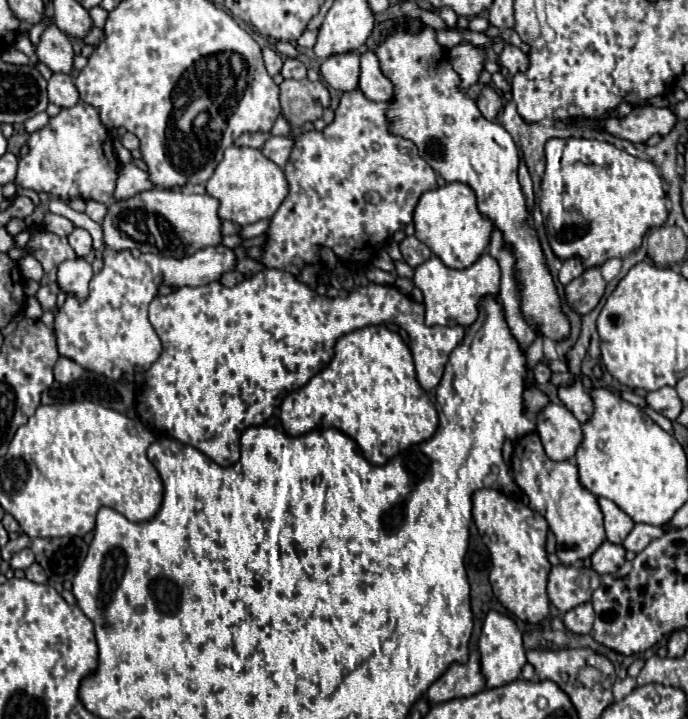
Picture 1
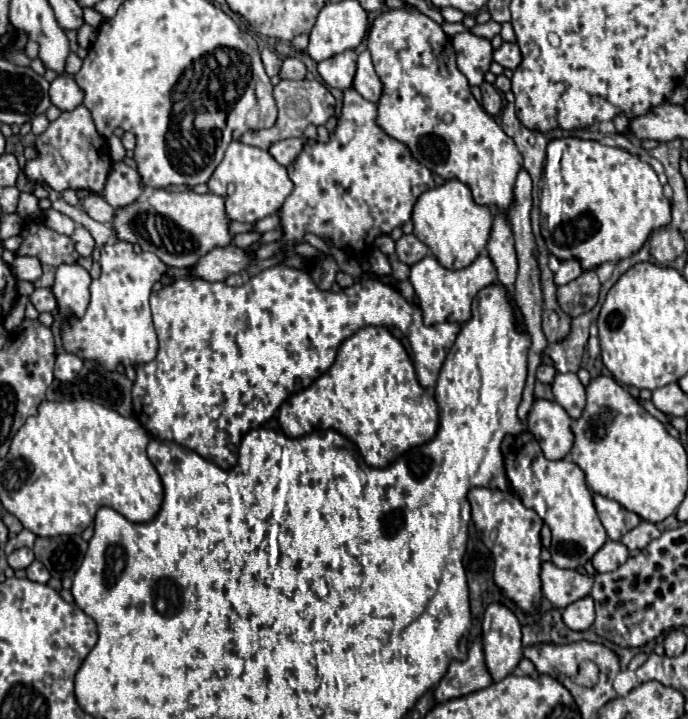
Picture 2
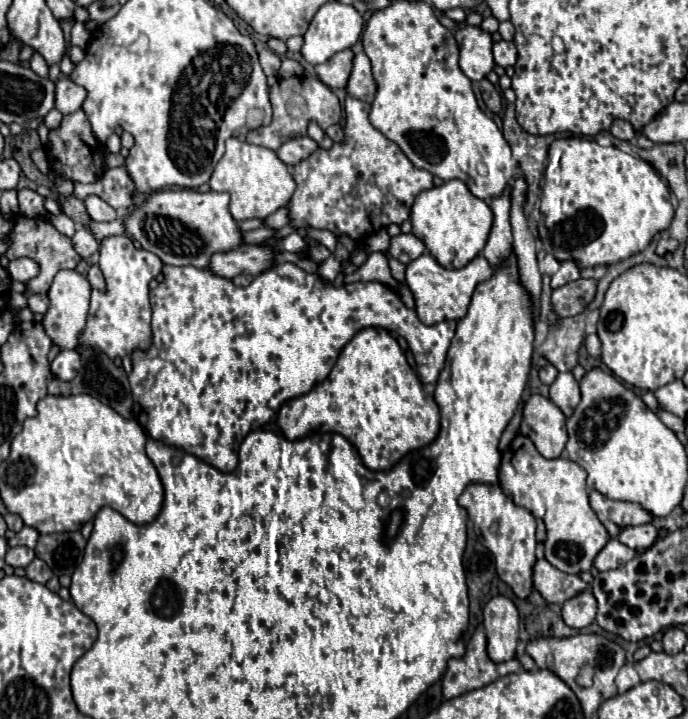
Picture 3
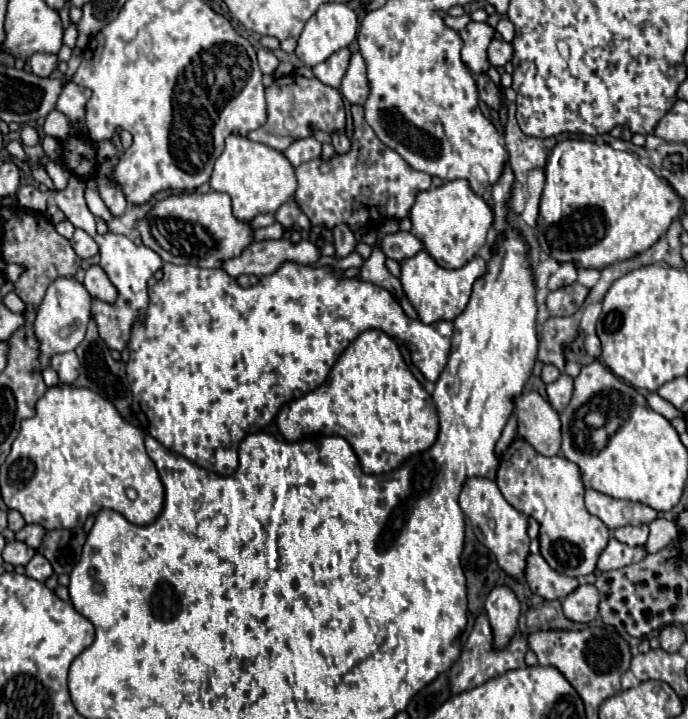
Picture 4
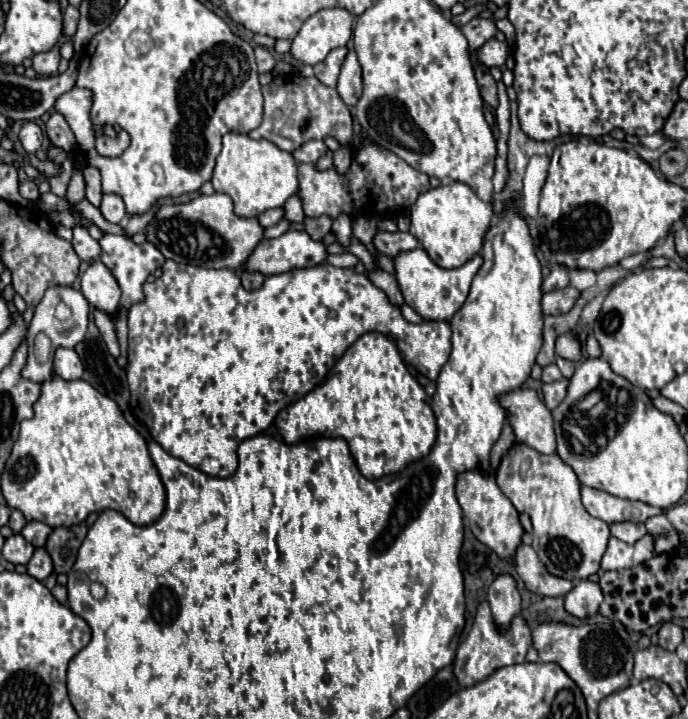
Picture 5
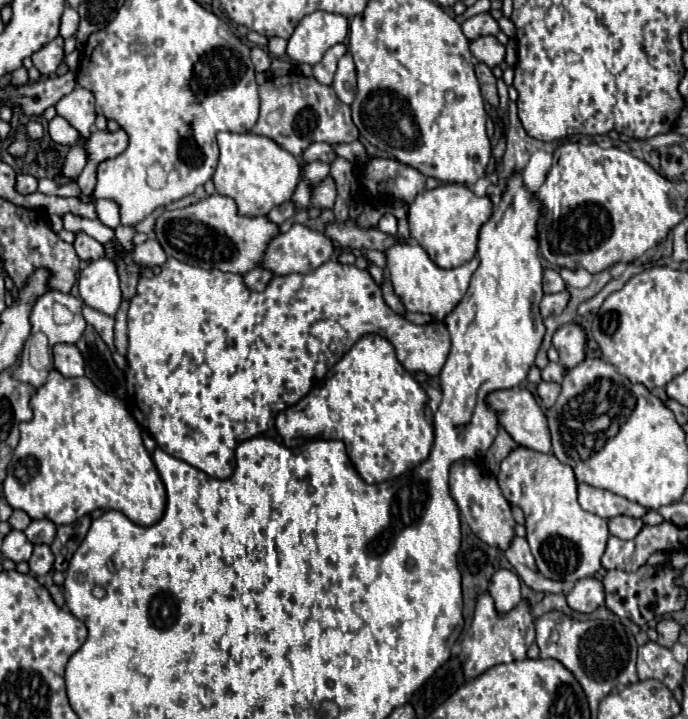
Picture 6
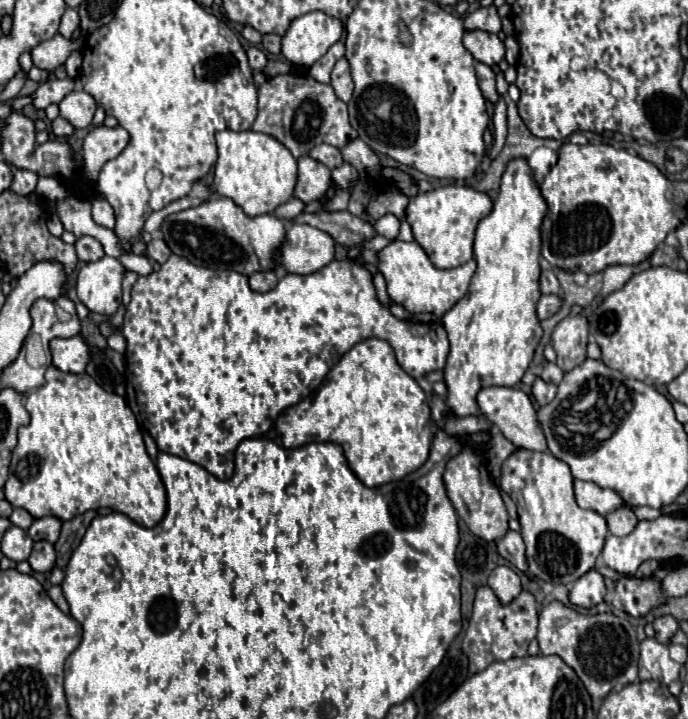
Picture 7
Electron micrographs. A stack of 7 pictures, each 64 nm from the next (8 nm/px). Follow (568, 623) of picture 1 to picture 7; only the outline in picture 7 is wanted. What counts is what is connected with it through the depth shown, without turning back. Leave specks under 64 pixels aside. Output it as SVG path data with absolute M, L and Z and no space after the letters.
M592 568L592 572L586 572L580 580L576 580L574 588L570 590L570 602L582 608L592 608L604 602L604 596L606 596L604 576L596 568Z

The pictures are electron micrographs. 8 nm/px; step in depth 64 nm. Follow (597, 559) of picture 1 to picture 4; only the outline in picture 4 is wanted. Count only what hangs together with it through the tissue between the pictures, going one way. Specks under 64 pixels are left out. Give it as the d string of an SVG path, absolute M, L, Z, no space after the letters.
M610 538L606 550L600 554L598 570L606 572L606 570L614 570L614 568L624 568L628 564L641 561L646 555L644 546L626 546L626 544L620 544L616 538Z

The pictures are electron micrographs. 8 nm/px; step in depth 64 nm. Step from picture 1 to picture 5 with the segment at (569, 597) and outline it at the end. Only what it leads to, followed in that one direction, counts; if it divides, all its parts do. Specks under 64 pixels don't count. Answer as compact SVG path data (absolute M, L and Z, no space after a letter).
M520 544L516 548L516 556L512 558L512 564L526 584L528 590L542 594L542 596L566 596L572 590L572 582L564 578L556 578L544 570L540 564L536 552L528 544Z

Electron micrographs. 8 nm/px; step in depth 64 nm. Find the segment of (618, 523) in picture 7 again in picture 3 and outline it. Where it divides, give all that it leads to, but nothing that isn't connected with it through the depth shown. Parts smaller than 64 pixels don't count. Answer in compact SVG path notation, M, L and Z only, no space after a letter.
M642 524L642 526L628 526L622 528L622 532L618 534L618 540L622 544L626 544L632 550L646 550L656 538L656 528L652 524Z

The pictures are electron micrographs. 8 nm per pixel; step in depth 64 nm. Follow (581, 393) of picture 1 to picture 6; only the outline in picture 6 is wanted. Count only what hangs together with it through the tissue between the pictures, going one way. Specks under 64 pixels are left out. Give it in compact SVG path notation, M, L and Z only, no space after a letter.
M540 382L536 390L538 390L538 396L542 400L542 408L550 408L556 402L558 394L560 394L560 384L556 384L556 382Z

